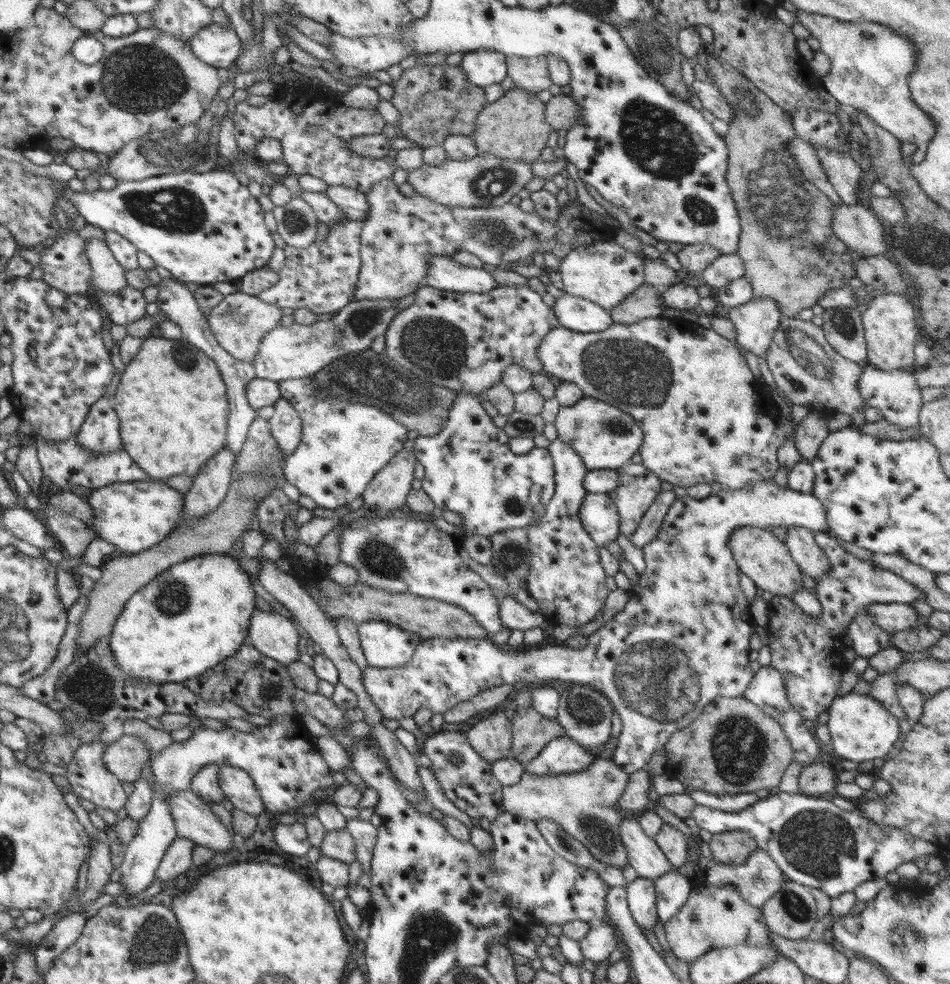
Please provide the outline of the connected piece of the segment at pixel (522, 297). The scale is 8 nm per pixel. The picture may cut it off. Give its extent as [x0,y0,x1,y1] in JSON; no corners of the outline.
[383,284,561,395]

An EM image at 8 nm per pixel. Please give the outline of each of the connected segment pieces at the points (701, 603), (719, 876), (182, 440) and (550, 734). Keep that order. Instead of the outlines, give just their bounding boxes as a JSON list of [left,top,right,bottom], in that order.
[[363,480,829,774],[697,848,787,909],[112,336,229,479],[511,706,565,765]]

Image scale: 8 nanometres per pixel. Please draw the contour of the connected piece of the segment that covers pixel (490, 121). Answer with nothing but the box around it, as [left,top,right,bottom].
[471,86,551,163]

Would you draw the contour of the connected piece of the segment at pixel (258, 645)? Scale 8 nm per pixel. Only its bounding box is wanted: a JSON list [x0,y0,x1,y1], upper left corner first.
[247,608,299,667]

